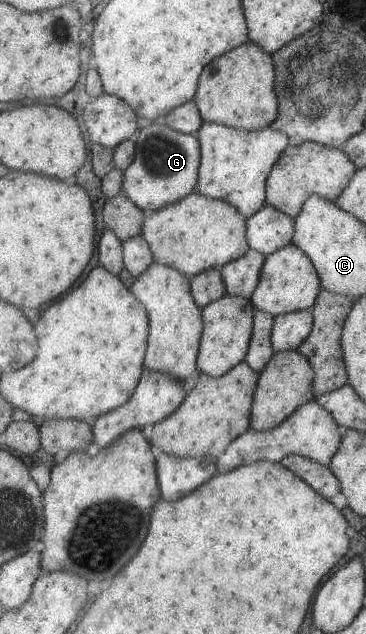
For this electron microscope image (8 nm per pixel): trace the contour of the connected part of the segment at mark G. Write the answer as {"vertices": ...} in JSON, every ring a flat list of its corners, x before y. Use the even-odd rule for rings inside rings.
{"vertices":[[149,123,137,131,135,140,137,155,134,164,124,171,124,191,144,212,152,214,196,191,202,164,202,147,196,134,180,132,166,123]]}

